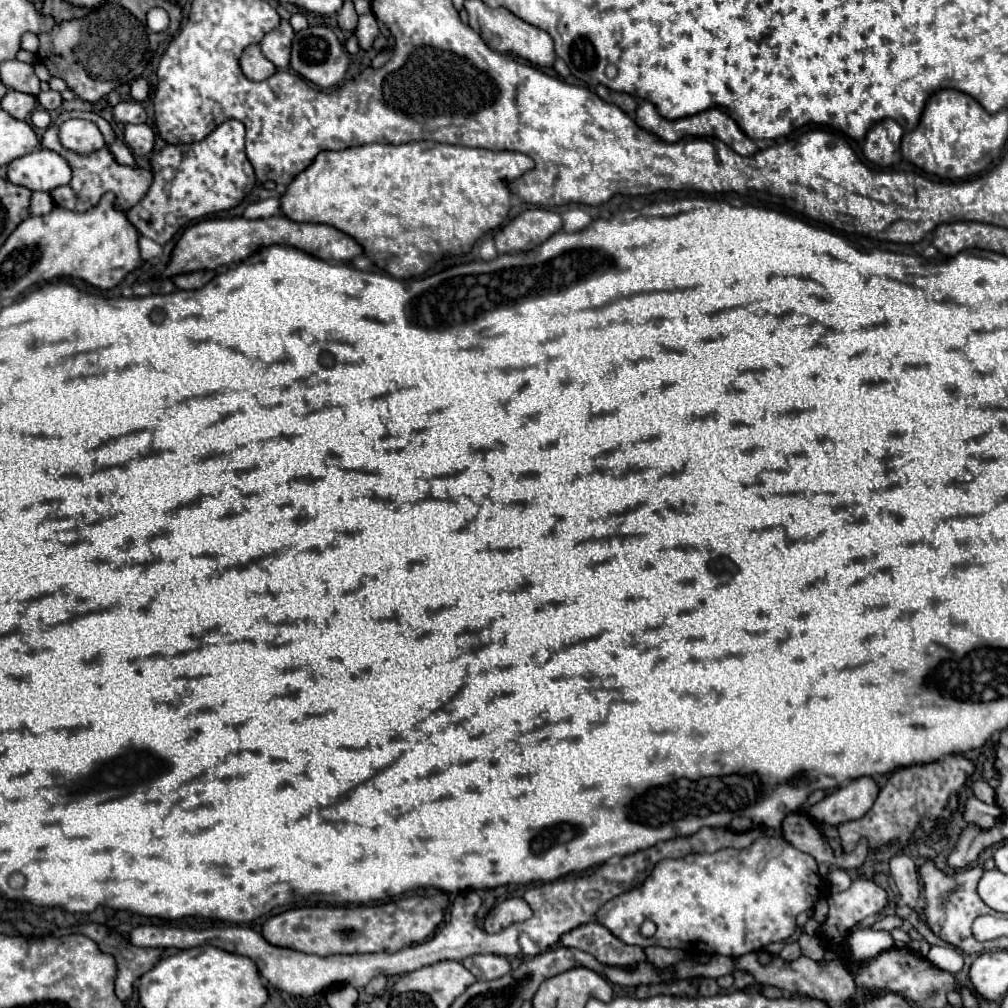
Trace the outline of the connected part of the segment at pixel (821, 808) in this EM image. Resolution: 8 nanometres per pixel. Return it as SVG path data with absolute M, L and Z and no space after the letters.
M859 777L847 787L829 793L823 801L809 809L811 817L819 823L841 825L847 821L861 819L877 799L879 787L871 777Z

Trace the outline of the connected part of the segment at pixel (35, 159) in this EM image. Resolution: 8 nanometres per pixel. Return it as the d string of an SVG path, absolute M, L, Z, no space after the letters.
M37 149L21 159L11 161L7 167L7 179L31 191L51 191L69 183L71 169L55 151Z

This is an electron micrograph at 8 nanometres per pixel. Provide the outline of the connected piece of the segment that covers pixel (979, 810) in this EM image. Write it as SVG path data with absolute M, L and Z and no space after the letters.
M969 797L965 803L965 821L979 825L983 829L991 829L995 825L999 825L1003 817L1003 811L995 805L987 805L975 797Z

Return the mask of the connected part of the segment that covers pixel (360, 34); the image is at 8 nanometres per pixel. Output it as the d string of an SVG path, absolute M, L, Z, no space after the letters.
M367 13L367 15L361 15L359 17L359 25L357 25L357 31L355 31L357 39L359 39L359 45L361 49L369 49L373 39L379 35L379 25L377 25L377 19L373 13Z

